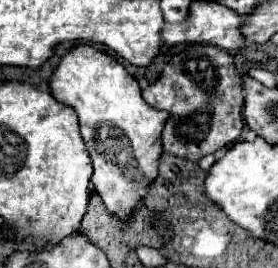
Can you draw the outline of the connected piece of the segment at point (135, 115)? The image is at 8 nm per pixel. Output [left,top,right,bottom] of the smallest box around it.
[50,44,168,216]

